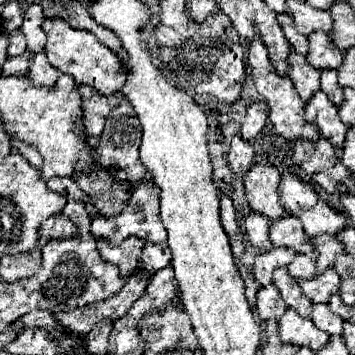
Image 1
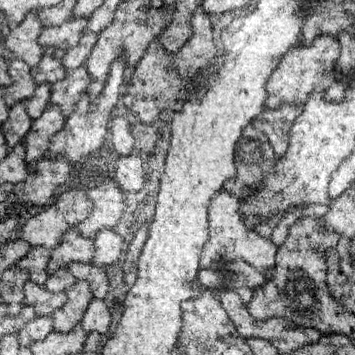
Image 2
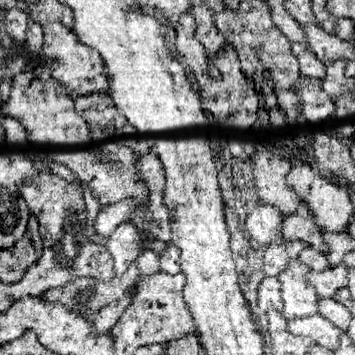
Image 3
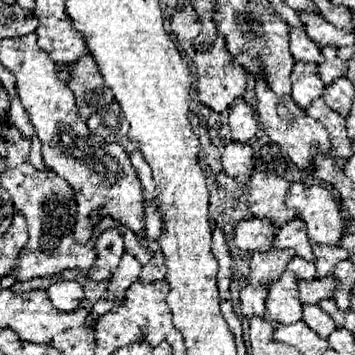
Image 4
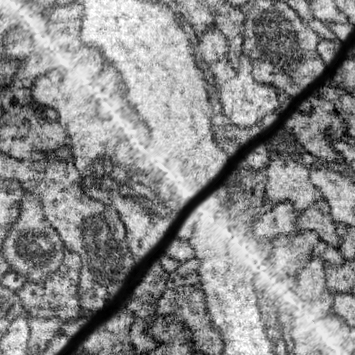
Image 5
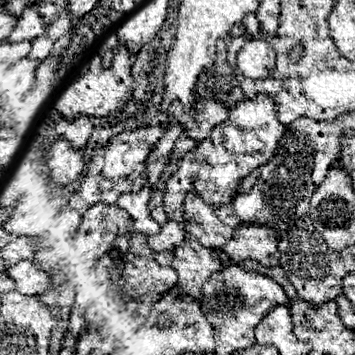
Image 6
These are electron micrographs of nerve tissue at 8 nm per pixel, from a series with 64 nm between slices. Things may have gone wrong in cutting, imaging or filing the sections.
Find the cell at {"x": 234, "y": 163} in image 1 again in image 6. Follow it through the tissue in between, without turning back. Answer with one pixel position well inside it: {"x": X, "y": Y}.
{"x": 65, "y": 164}

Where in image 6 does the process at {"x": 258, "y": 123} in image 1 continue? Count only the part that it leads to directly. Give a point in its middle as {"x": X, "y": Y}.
{"x": 77, "y": 131}

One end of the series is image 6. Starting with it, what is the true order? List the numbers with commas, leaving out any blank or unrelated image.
6, 5, 4, 3, 2, 1

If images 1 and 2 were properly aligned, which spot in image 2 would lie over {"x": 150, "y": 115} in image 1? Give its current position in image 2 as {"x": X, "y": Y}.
{"x": 225, "y": 133}

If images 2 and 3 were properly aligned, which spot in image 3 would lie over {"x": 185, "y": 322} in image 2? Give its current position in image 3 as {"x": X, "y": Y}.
{"x": 180, "y": 292}

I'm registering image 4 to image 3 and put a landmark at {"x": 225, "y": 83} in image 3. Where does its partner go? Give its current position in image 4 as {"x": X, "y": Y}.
{"x": 213, "y": 56}

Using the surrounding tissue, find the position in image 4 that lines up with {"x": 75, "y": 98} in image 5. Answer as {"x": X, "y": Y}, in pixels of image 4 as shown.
{"x": 36, "y": 65}

